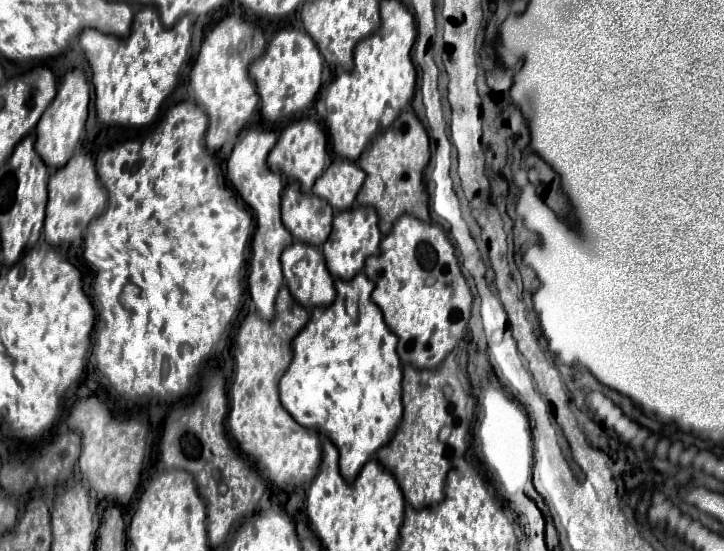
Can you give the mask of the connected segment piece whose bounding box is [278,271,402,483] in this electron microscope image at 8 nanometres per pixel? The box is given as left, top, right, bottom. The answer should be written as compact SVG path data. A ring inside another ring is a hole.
M360 271L356 277L344 281L344 279L334 279L334 287L336 287L336 299L332 305L328 307L314 307L312 313L310 313L310 321L306 323L306 327L294 337L292 341L292 361L290 361L290 367L286 369L286 373L282 375L280 379L280 403L282 407L302 425L302 427L314 427L318 431L322 431L338 449L340 453L340 475L344 479L348 479L348 483L352 483L352 479L358 475L360 467L382 447L388 443L388 439L394 435L400 419L402 419L402 387L400 387L400 381L402 381L402 367L400 367L400 359L398 355L394 353L396 349L396 335L392 331L388 331L382 315L380 315L380 309L372 303L370 295L374 291L374 283L366 277L364 271Z

